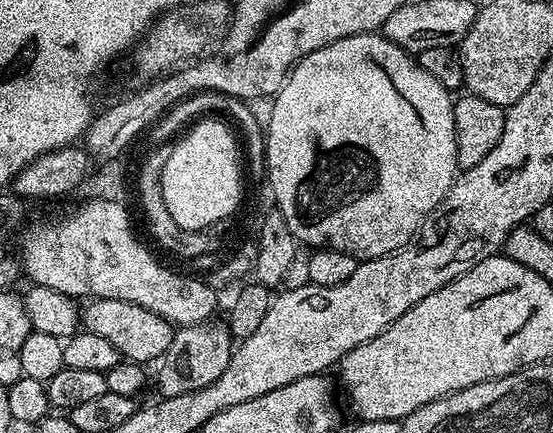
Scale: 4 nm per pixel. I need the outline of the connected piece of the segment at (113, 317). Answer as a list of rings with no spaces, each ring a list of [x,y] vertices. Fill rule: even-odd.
[[[90,299],[86,304],[89,305],[84,305],[83,308],[84,331],[99,334],[99,338],[107,338],[107,342],[111,342],[118,357],[148,365],[149,360],[160,361],[164,357],[167,346],[171,346],[175,331],[174,325],[159,314],[143,306],[137,306],[135,302]]]

